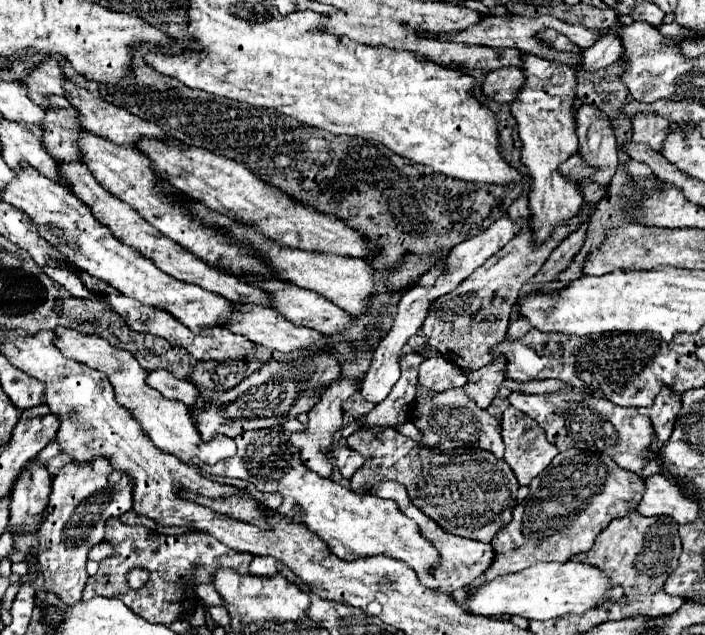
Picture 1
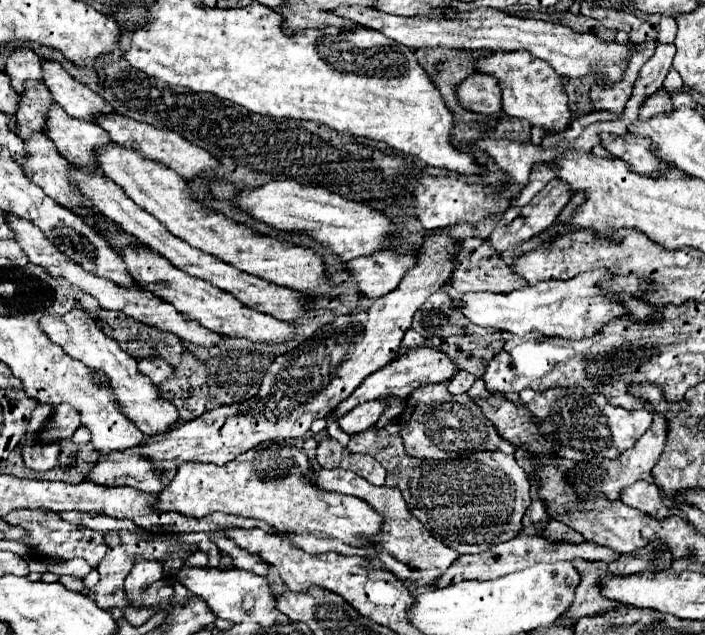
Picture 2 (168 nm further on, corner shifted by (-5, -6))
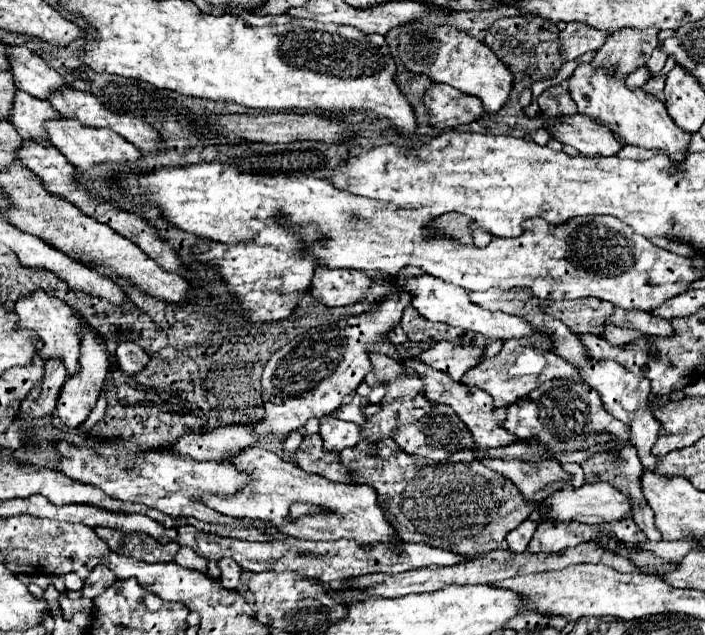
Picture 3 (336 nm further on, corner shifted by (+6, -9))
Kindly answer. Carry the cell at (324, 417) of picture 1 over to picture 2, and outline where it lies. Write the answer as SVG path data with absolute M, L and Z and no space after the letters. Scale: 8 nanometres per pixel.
M413 348L405 354L401 354L399 358L391 360L387 366L379 368L377 372L369 374L361 384L359 388L349 396L345 398L331 414L335 418L341 418L343 414L347 414L349 410L353 410L355 406L367 402L367 400L375 400L375 398L381 398L381 396L397 396L401 400L407 398L407 394L411 394L411 390L419 388L419 386L427 386L427 384L435 384L435 382L447 382L453 374L457 372L455 364L439 350L431 350L431 348Z

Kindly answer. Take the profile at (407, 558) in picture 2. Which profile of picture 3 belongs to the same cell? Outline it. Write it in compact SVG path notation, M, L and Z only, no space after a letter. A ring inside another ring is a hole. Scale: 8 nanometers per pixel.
M250 447L240 451L236 457L228 459L236 471L242 471L250 477L250 483L234 495L216 495L204 493L200 501L206 501L208 507L232 515L266 521L276 527L280 533L304 539L304 541L334 541L334 539L354 539L358 545L370 547L372 543L396 543L396 533L386 521L382 507L376 501L376 493L370 485L352 485L352 483L332 483L320 475L306 473L294 463L282 461L276 453ZM292 503L312 503L322 509L322 513L312 513L300 517L298 521L290 519Z

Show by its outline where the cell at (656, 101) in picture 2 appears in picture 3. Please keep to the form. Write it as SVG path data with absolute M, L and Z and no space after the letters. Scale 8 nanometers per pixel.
M654 77L652 81L648 81L648 85L644 85L644 91L652 93L660 101L664 101L664 81L666 81L666 77Z

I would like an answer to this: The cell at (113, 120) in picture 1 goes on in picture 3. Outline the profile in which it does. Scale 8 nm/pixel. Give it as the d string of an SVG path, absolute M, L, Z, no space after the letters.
M8 47L8 63L16 87L22 87L22 91L38 99L46 99L54 89L64 87L60 73L48 67L46 61L28 47Z

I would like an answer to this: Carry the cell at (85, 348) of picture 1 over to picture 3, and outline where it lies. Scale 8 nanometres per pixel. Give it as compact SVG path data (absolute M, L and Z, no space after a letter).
M36 289L34 293L30 293L28 297L22 297L16 301L14 305L14 313L18 315L18 327L20 329L30 329L38 335L38 339L42 341L42 347L38 349L38 353L46 359L50 357L60 357L68 369L68 375L76 373L78 369L78 357L80 357L80 341L78 341L78 329L80 329L80 319L74 317L72 309L56 297L46 295L42 289Z

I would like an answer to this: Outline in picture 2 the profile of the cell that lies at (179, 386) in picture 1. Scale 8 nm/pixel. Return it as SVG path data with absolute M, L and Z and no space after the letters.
M159 358L139 360L139 370L141 370L145 376L149 376L155 386L163 384L165 380L169 380L169 378L173 376L173 372L175 372L165 360L159 360Z

